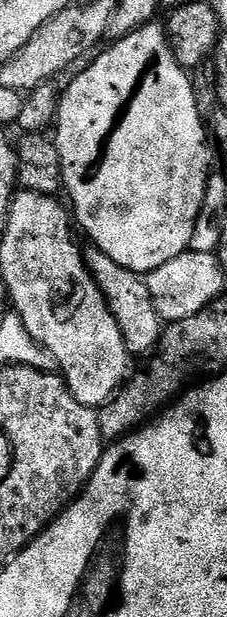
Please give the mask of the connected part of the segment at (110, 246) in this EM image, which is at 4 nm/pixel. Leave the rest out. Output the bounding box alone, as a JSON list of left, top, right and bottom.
[55,22,211,274]

